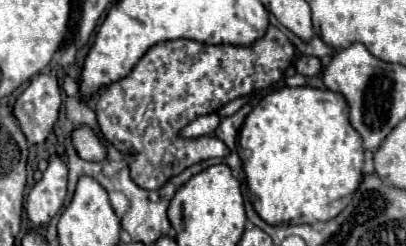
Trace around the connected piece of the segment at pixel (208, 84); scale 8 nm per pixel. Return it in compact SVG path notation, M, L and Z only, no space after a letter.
M274 25L268 27L266 35L256 41L252 47L234 47L234 45L204 45L190 39L176 39L158 43L136 63L128 77L112 83L106 91L100 93L96 115L102 129L102 135L118 149L124 151L132 147L136 155L130 159L130 175L132 179L144 189L158 189L162 187L172 175L182 173L186 167L210 159L210 157L226 157L230 150L226 145L213 135L206 135L196 139L182 139L178 131L194 121L200 115L208 115L218 111L222 105L236 97L254 97L278 81L284 79L284 71L294 61L294 47L288 37L276 29Z

